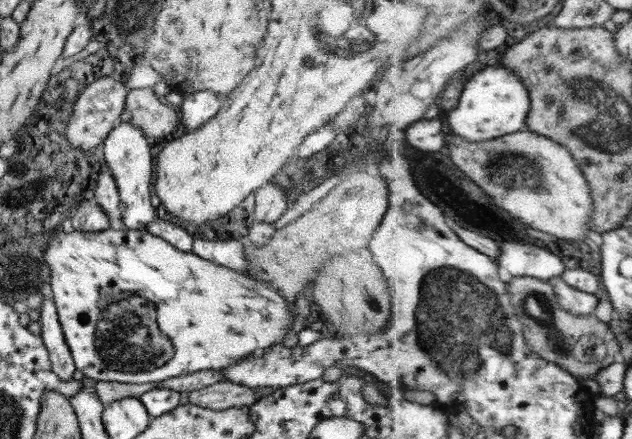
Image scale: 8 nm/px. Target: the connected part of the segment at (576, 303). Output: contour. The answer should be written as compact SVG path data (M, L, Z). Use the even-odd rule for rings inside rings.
M561 275L550 280L555 285L561 306L574 315L592 316L600 305L598 294L586 293L570 285Z

